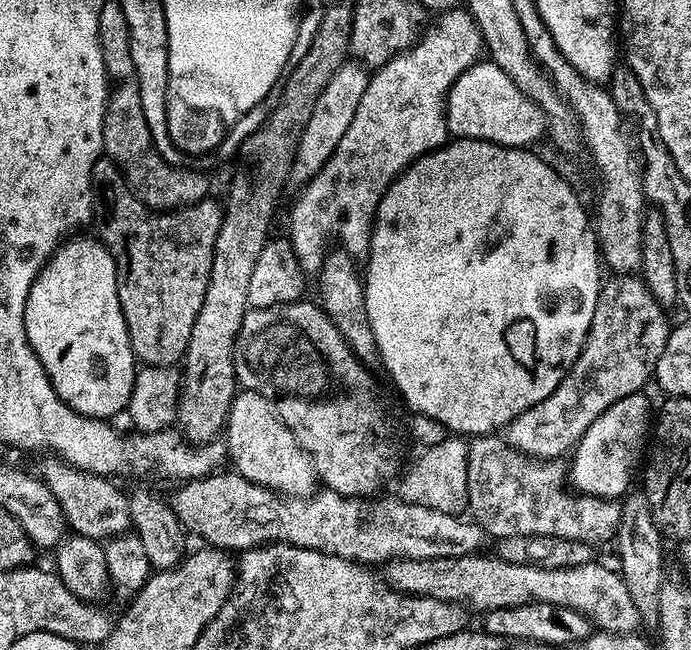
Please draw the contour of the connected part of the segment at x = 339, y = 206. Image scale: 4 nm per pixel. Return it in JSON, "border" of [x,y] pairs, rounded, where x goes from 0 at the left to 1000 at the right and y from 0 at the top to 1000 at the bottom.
{"border":[[[656,9],[647,18],[635,20],[630,29],[592,74],[566,86],[551,105],[534,115],[530,145],[524,145],[524,157],[518,157],[518,171],[501,206],[495,206],[495,218],[489,218],[483,237],[478,237],[472,255],[466,255],[466,262],[460,262],[460,268],[436,288],[440,291],[434,303],[424,311],[417,326],[414,366],[423,375],[436,418],[462,420],[479,369],[492,369],[491,380],[511,397],[531,395],[538,371],[538,343],[544,338],[544,325],[557,292],[605,243],[650,220],[651,205],[643,174],[648,140],[674,106],[692,97],[702,72],[687,28],[670,11]]]}

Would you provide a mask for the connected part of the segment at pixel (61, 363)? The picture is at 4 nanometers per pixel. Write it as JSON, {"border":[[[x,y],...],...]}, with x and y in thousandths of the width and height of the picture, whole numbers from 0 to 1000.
{"border":[[[110,360],[103,366],[94,368],[87,380],[77,388],[75,395],[67,402],[64,414],[54,422],[51,434],[43,440],[43,452],[38,458],[35,500],[38,502],[41,531],[49,538],[55,557],[61,557],[61,563],[67,569],[67,575],[84,606],[84,612],[90,612],[90,618],[96,625],[106,628],[113,637],[129,640],[137,646],[156,646],[158,643],[164,643],[162,640],[171,638],[172,634],[175,638],[175,635],[184,629],[185,620],[188,618],[191,595],[197,586],[200,555],[197,546],[191,543],[191,528],[185,518],[185,509],[182,508],[177,471],[171,465],[171,440],[168,438],[165,397],[153,385],[153,378],[145,374],[143,368],[135,366],[132,362],[129,362],[130,365],[116,362],[122,360]]]}

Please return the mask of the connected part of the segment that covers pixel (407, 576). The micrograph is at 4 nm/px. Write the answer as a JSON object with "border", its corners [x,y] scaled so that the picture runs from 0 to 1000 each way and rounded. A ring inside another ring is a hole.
{"border":[[[716,852],[643,857],[632,862],[569,860],[554,869],[554,891],[562,903],[588,917],[621,917],[664,929],[673,937],[690,935],[695,945],[722,935],[790,926],[836,938],[870,972],[920,972],[928,965],[926,940],[906,908],[906,895],[890,872],[858,865],[823,874],[750,871],[724,862]]]}

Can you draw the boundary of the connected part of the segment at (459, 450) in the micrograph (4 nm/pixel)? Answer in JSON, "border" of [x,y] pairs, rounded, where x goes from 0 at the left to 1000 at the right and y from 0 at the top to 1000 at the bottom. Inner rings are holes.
{"border":[[[650,668],[643,680],[612,691],[608,703],[590,720],[579,745],[576,763],[601,778],[625,780],[628,785],[666,791],[677,780],[677,686],[679,678]]]}

